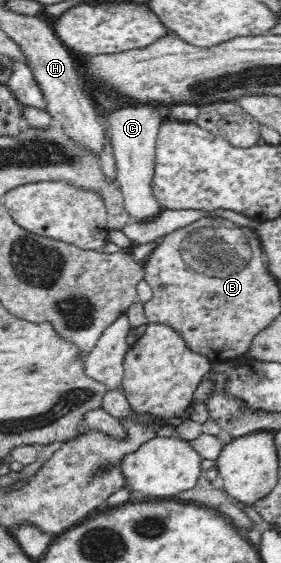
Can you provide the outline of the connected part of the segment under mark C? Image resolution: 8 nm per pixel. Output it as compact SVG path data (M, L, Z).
M156 103L132 105L105 115L109 127L109 142L113 147L117 166L116 185L124 198L126 213L134 223L153 222L164 211L153 189L157 136L161 124L159 107Z

